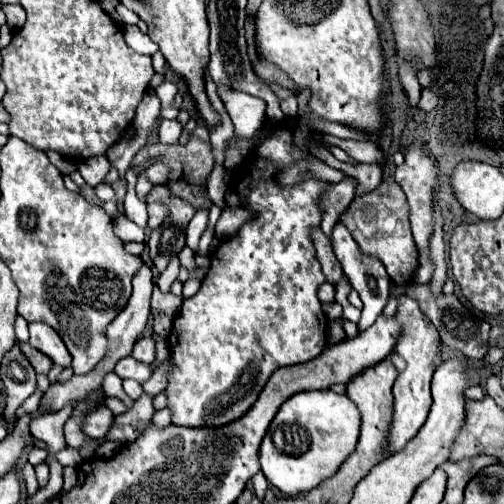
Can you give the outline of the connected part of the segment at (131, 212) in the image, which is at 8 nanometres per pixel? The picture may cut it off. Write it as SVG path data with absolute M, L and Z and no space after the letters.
M129 168L125 175L127 182L127 193L124 199L124 214L128 219L136 223L139 227L146 230L148 228L148 213L146 203L144 204L136 195L135 186L137 174Z

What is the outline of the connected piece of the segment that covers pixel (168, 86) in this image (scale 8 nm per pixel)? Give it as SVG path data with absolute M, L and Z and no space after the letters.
M164 80L164 82L156 88L156 94L158 94L160 102L162 102L162 110L160 110L160 118L158 118L156 126L158 126L164 118L176 118L176 116L178 116L178 108L174 108L174 96L176 96L176 92L178 92L176 84L174 84L174 82L168 82L168 80Z

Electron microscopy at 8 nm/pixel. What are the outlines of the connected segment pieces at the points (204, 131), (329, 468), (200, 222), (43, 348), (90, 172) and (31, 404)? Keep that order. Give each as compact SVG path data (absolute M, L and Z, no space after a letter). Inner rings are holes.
M198 124L194 128L194 132L190 132L188 142L186 144L154 144L154 146L144 146L136 156L134 156L134 164L144 164L146 160L158 160L162 162L170 174L168 174L168 182L166 186L170 188L172 196L182 198L184 202L192 204L194 210L210 210L212 200L206 194L206 178L214 166L214 156L210 152L210 136L208 136L208 128L204 124Z
M332 390L294 394L280 406L262 440L260 468L264 476L286 496L300 496L310 492L322 480L330 478L352 454L352 448L356 448L358 442L360 422L360 410L344 394L336 394ZM274 432L282 432L284 450L274 446Z
M198 212L198 214L190 220L190 224L188 224L188 228L186 228L186 244L188 244L194 252L198 250L198 240L200 240L200 236L204 234L206 224L208 224L208 216L206 216L204 212Z
M44 322L30 324L30 344L36 350L40 350L42 354L46 354L48 358L52 358L56 364L66 366L66 368L71 366L72 357L68 354L62 338L48 324L44 324Z
M105 155L93 156L88 160L81 160L78 164L78 171L85 182L94 187L104 181L111 165Z
M36 390L28 400L26 400L16 411L19 413L19 417L22 417L26 414L34 412L38 406L40 406L40 400L42 400L42 396L44 396L44 392L40 392L40 390Z

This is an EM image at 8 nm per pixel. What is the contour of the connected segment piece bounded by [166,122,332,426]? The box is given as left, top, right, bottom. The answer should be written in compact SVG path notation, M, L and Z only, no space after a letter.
M302 122L300 126L280 124L272 136L260 142L260 146L252 152L246 168L254 168L256 160L268 160L268 168L248 172L248 187L237 187L240 204L248 210L256 212L240 230L228 238L222 246L216 248L212 256L210 270L202 280L196 296L186 298L182 302L180 314L174 320L174 330L168 336L170 354L174 368L168 374L168 408L172 410L172 422L178 426L220 426L240 418L258 398L270 374L282 366L302 364L316 358L326 348L326 326L328 318L318 300L318 288L326 282L322 266L316 258L316 248L310 236L312 228L318 228L322 222L320 196L326 192L330 182L318 180L312 176L304 176L302 182L286 186L276 178L288 168L296 166L300 160L314 156L306 140L322 144L330 148L326 140L322 140L320 130L316 130L310 122Z

